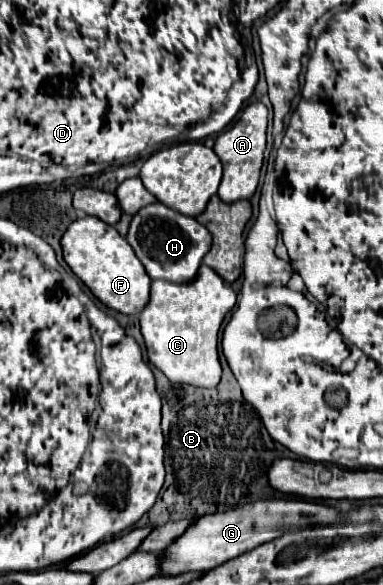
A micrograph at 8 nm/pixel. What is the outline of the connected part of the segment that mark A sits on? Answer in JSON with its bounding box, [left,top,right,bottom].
[214,102,268,204]

